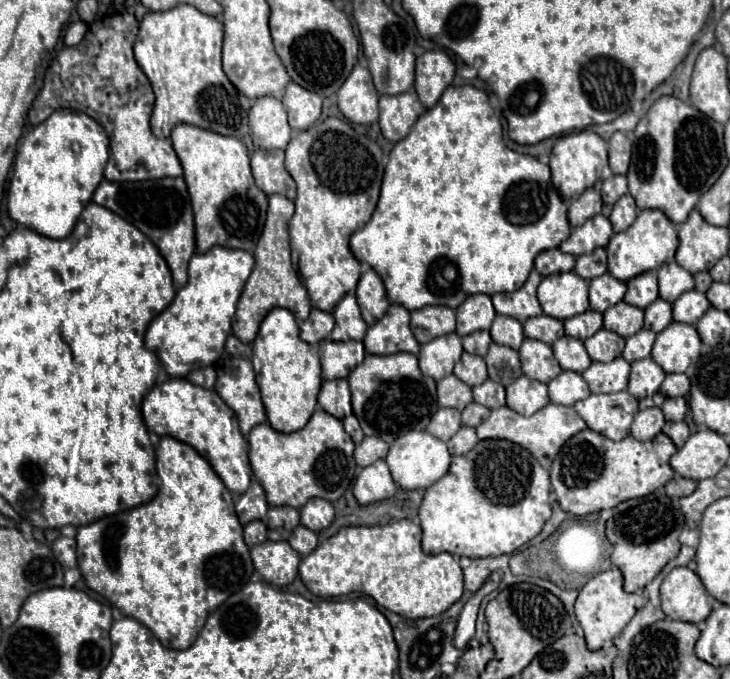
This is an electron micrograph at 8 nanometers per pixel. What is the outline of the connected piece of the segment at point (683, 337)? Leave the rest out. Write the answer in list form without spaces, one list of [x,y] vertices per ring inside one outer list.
[[[670,323],[656,335],[652,347],[652,359],[664,369],[664,373],[686,373],[700,357],[702,341],[688,323]]]

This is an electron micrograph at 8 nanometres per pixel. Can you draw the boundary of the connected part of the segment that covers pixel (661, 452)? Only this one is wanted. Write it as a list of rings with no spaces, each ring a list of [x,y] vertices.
[[[584,429],[562,445],[562,449],[560,449],[560,453],[554,459],[552,469],[550,469],[550,483],[552,483],[554,493],[558,495],[560,507],[566,513],[582,517],[582,515],[596,513],[602,509],[612,509],[626,499],[644,497],[644,495],[654,493],[658,487],[664,487],[674,477],[674,471],[668,463],[674,453],[676,453],[676,445],[664,433],[658,433],[652,441],[638,441],[632,435],[624,437],[622,441],[610,441],[610,439],[602,437],[600,433]]]

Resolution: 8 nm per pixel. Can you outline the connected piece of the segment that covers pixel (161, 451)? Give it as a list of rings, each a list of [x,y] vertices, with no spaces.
[[[162,437],[156,447],[156,467],[160,489],[152,501],[78,529],[78,569],[92,591],[106,597],[124,611],[126,617],[146,625],[164,647],[188,649],[196,641],[208,615],[250,581],[254,565],[250,549],[242,539],[242,525],[234,511],[232,493],[210,463],[188,443]]]

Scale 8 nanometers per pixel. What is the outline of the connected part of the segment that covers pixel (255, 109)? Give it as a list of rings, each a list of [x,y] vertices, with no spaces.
[[[260,97],[250,109],[252,141],[260,149],[286,149],[292,129],[286,121],[286,109],[276,97]]]

